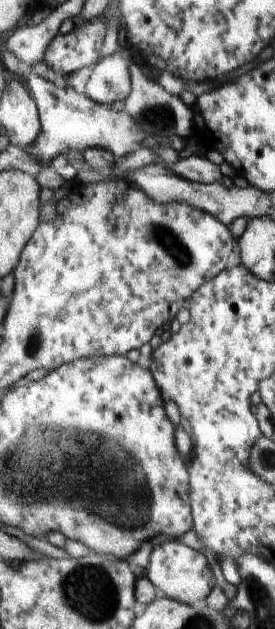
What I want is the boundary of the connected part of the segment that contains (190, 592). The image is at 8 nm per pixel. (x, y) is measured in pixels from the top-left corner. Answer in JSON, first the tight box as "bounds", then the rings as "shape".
{"bounds":[144,540,215,605],"shape":[[[160,540],[151,552],[151,561],[145,570],[144,576],[153,584],[153,587],[169,599],[193,605],[205,602],[215,586],[215,578],[211,574],[209,562],[201,552],[195,552],[181,540]]]}

